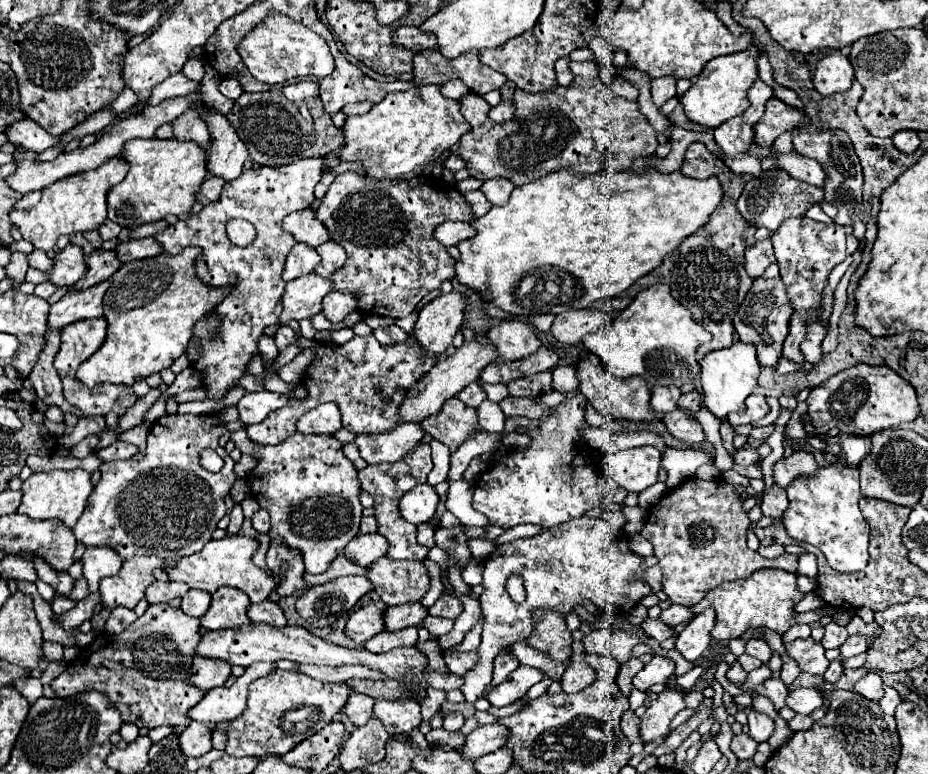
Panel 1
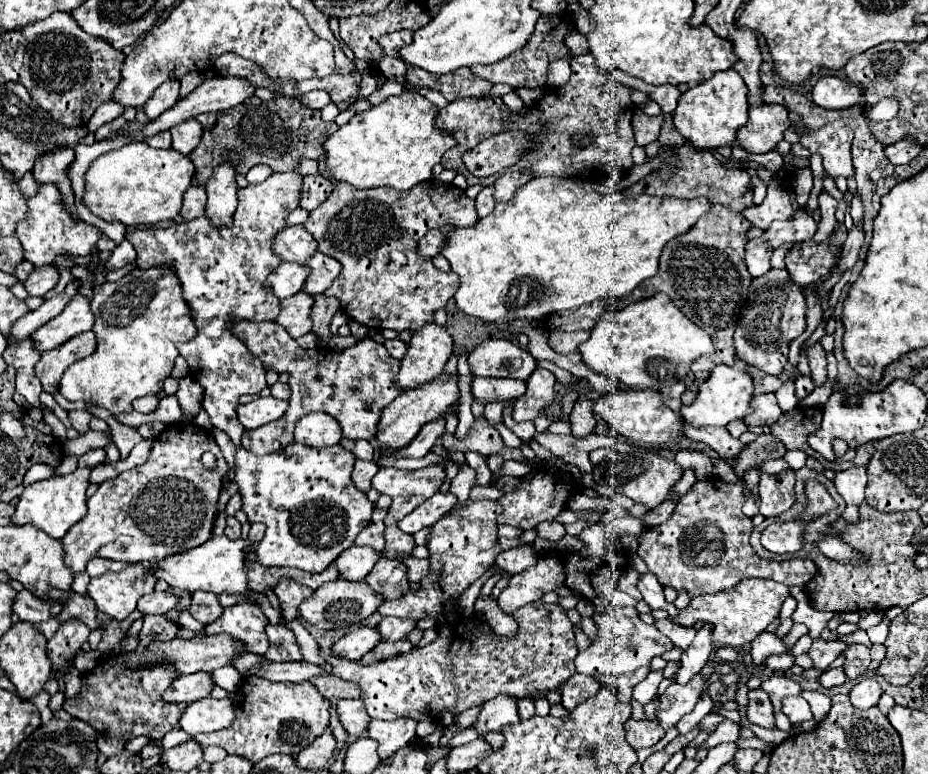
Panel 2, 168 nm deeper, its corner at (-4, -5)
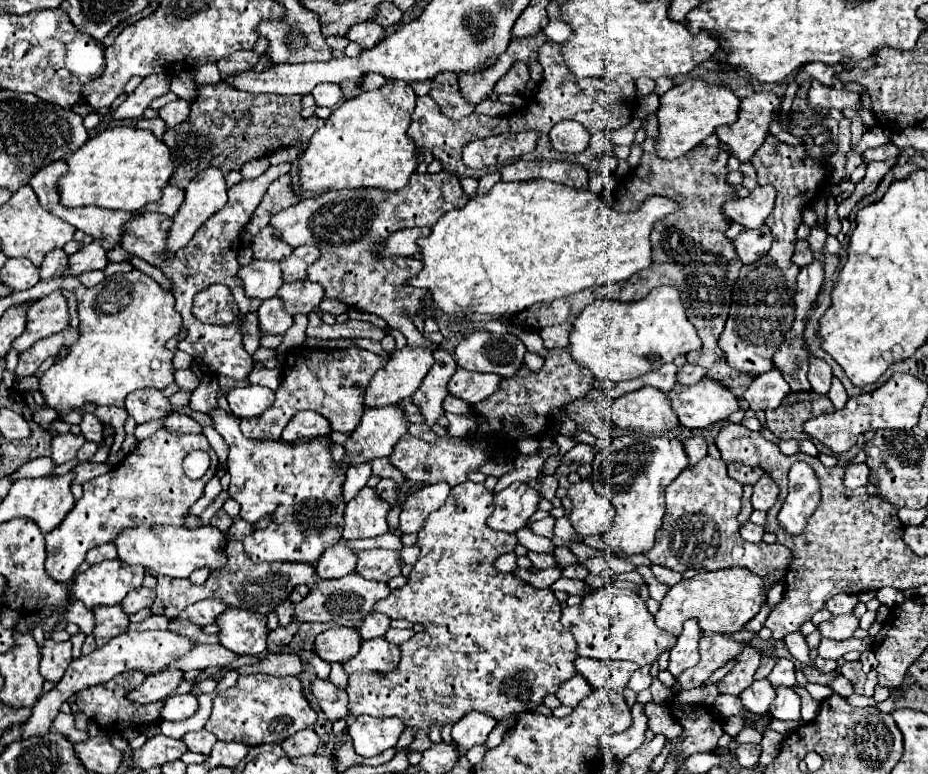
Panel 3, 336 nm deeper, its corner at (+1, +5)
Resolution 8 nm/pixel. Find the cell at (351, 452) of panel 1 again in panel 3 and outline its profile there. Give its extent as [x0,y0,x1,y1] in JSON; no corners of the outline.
[342,465,372,503]

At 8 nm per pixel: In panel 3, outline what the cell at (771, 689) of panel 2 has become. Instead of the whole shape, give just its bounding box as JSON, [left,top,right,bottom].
[768,659,796,687]

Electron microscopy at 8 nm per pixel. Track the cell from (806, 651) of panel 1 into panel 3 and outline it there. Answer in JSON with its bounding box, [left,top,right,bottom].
[818,613,860,641]

